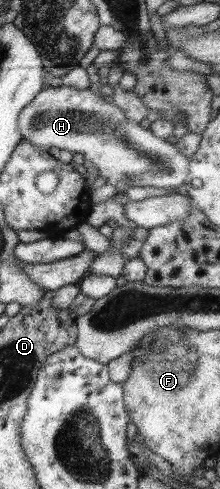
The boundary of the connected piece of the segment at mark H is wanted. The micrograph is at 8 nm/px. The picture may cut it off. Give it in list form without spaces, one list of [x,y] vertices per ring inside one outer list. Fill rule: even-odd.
[[[47,86],[37,93],[24,108],[21,108],[17,118],[17,129],[21,139],[29,141],[39,149],[57,147],[71,154],[83,155],[85,163],[91,163],[97,169],[97,176],[105,179],[105,184],[113,185],[118,192],[125,191],[127,187],[179,187],[188,176],[188,159],[177,151],[174,144],[151,134],[147,128],[131,122],[125,114],[111,103],[105,103],[91,91],[83,89],[77,91],[73,87]]]

